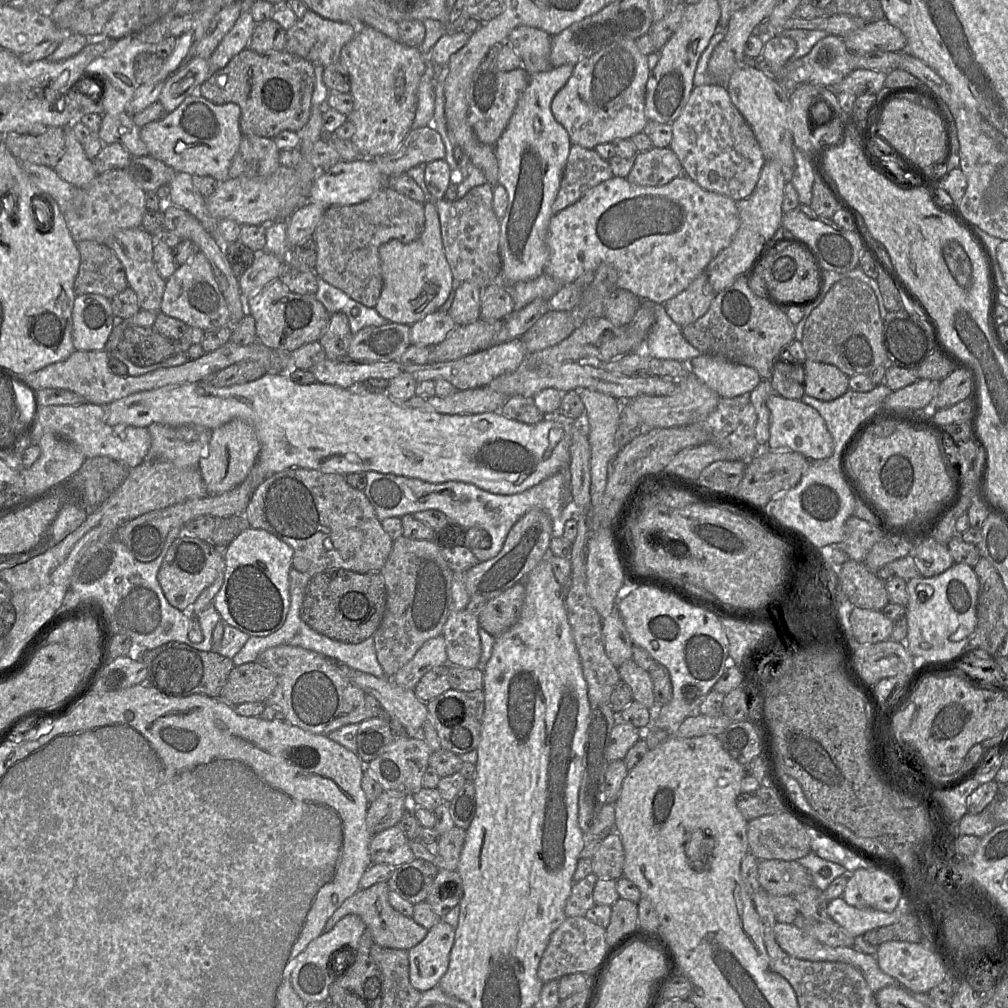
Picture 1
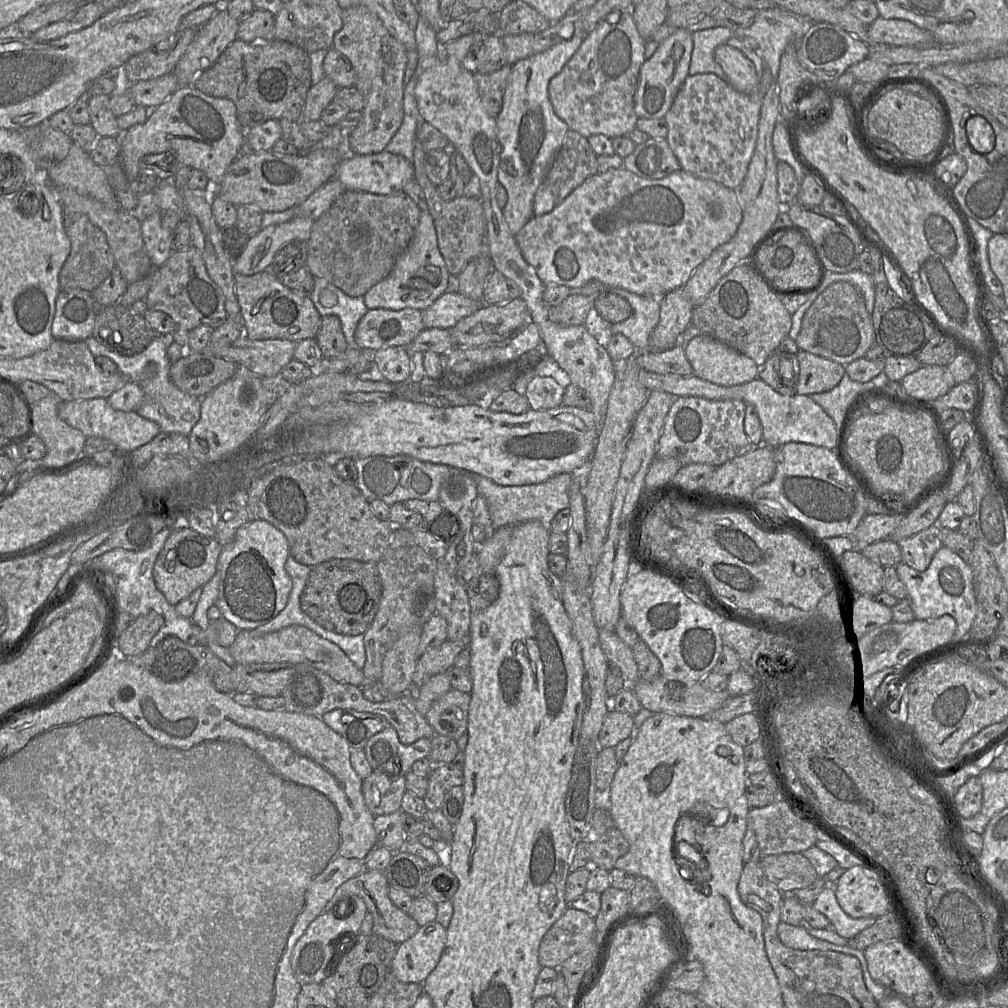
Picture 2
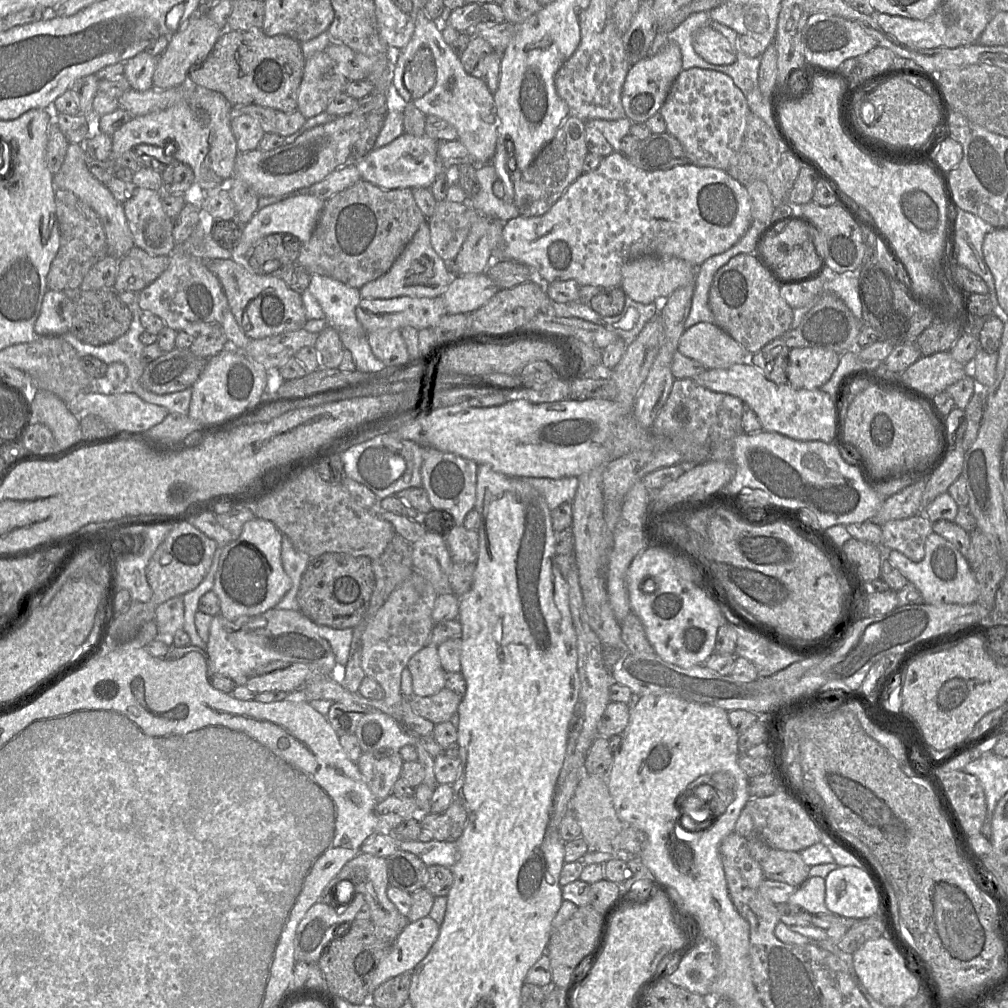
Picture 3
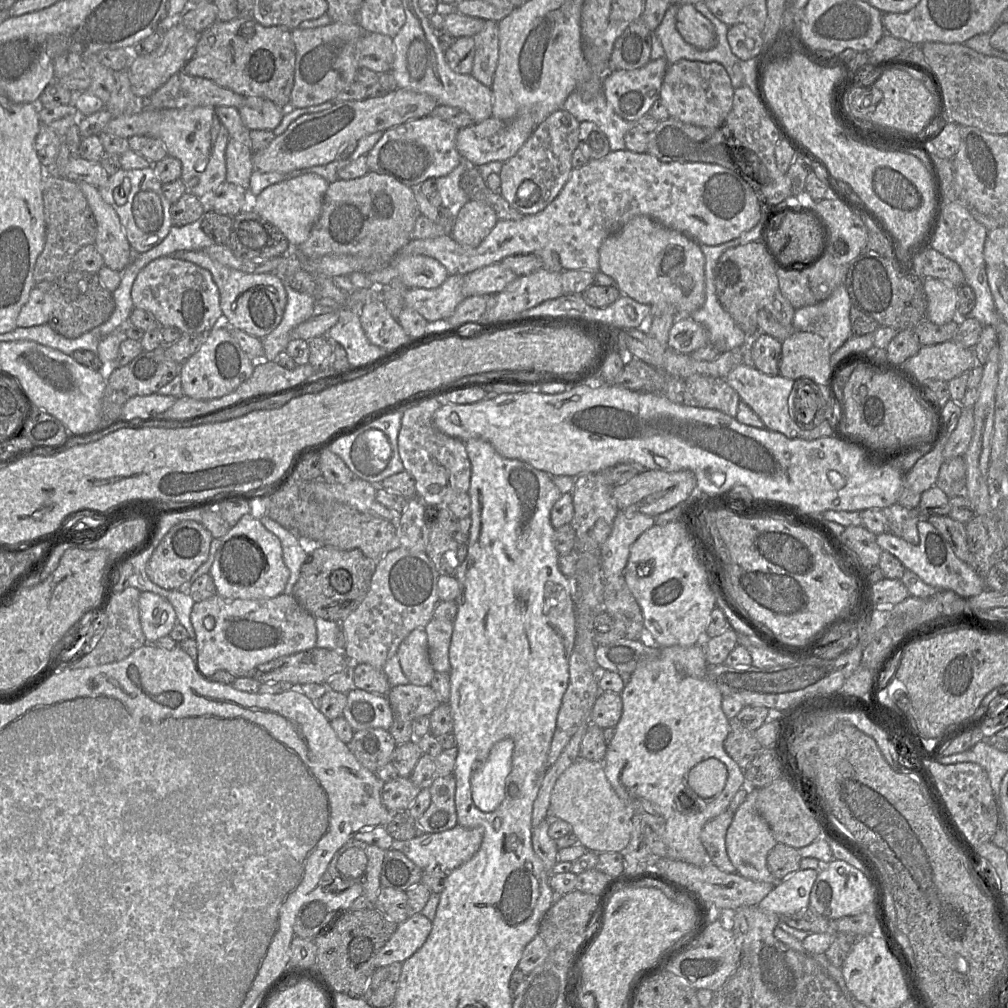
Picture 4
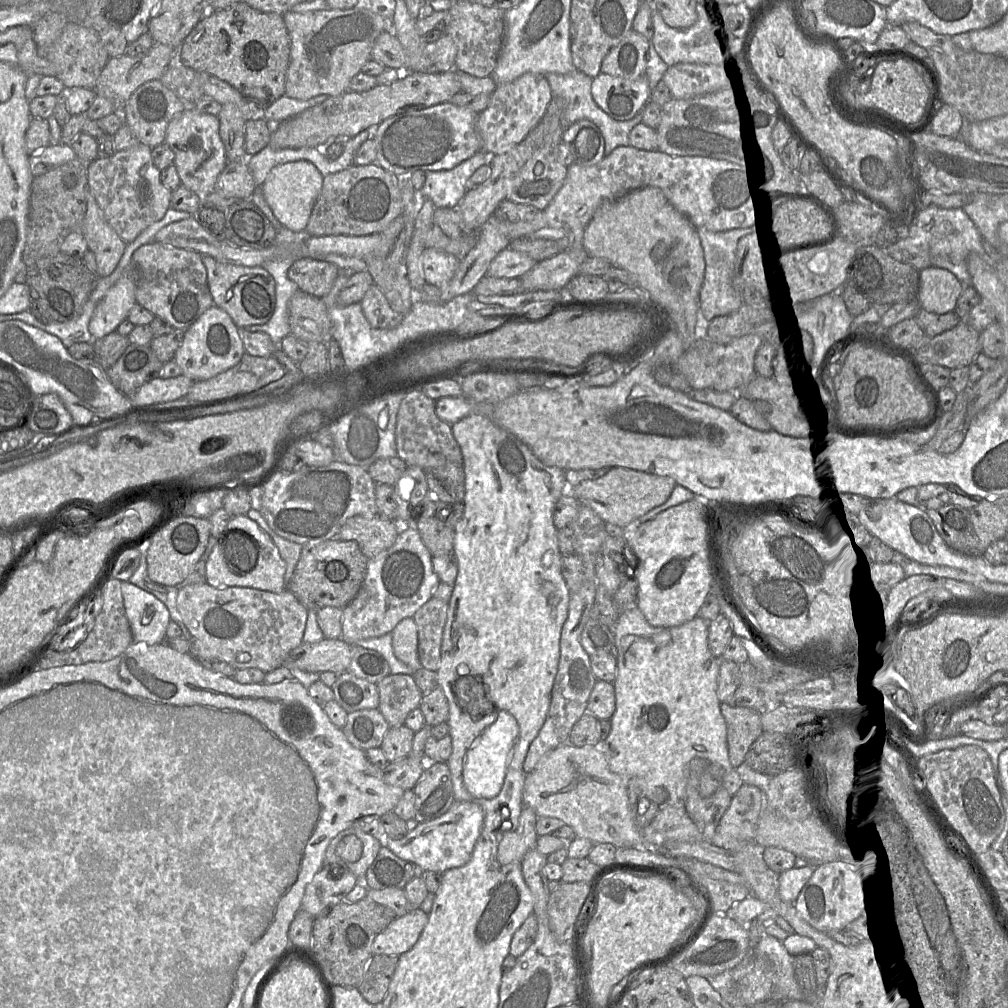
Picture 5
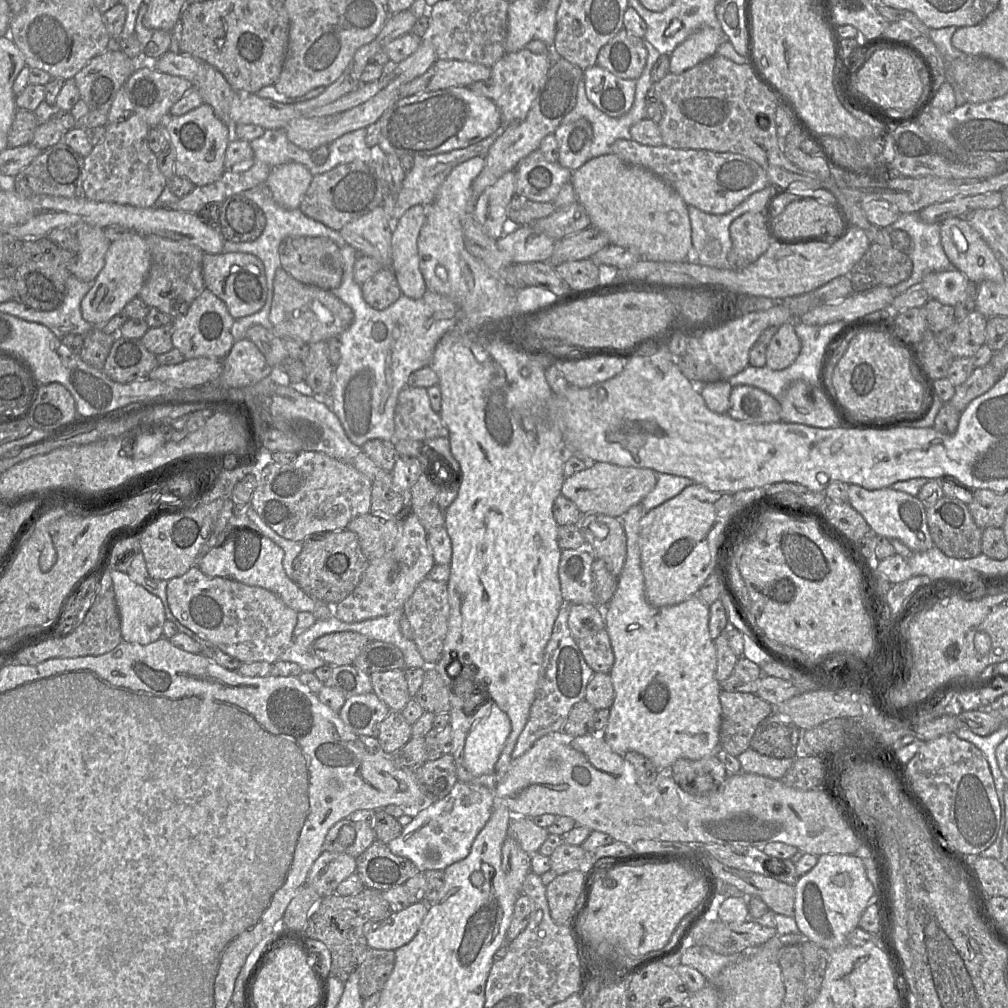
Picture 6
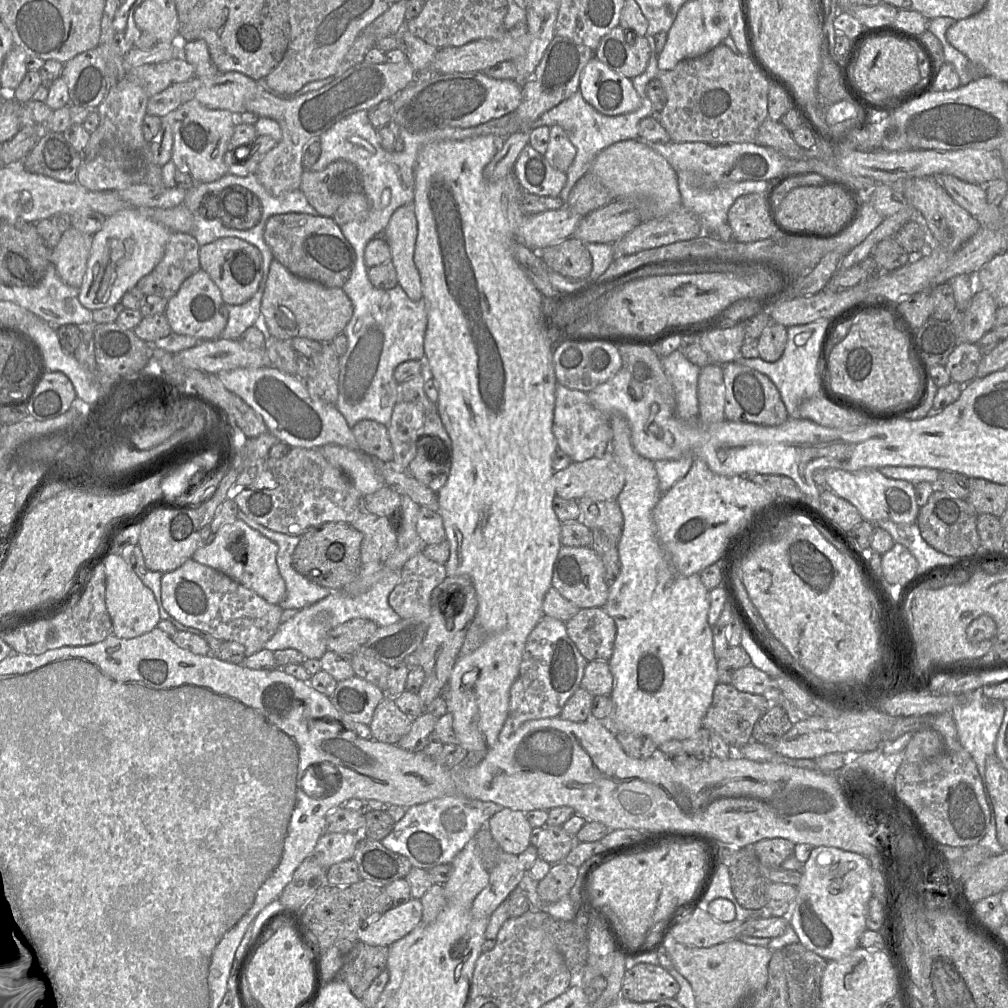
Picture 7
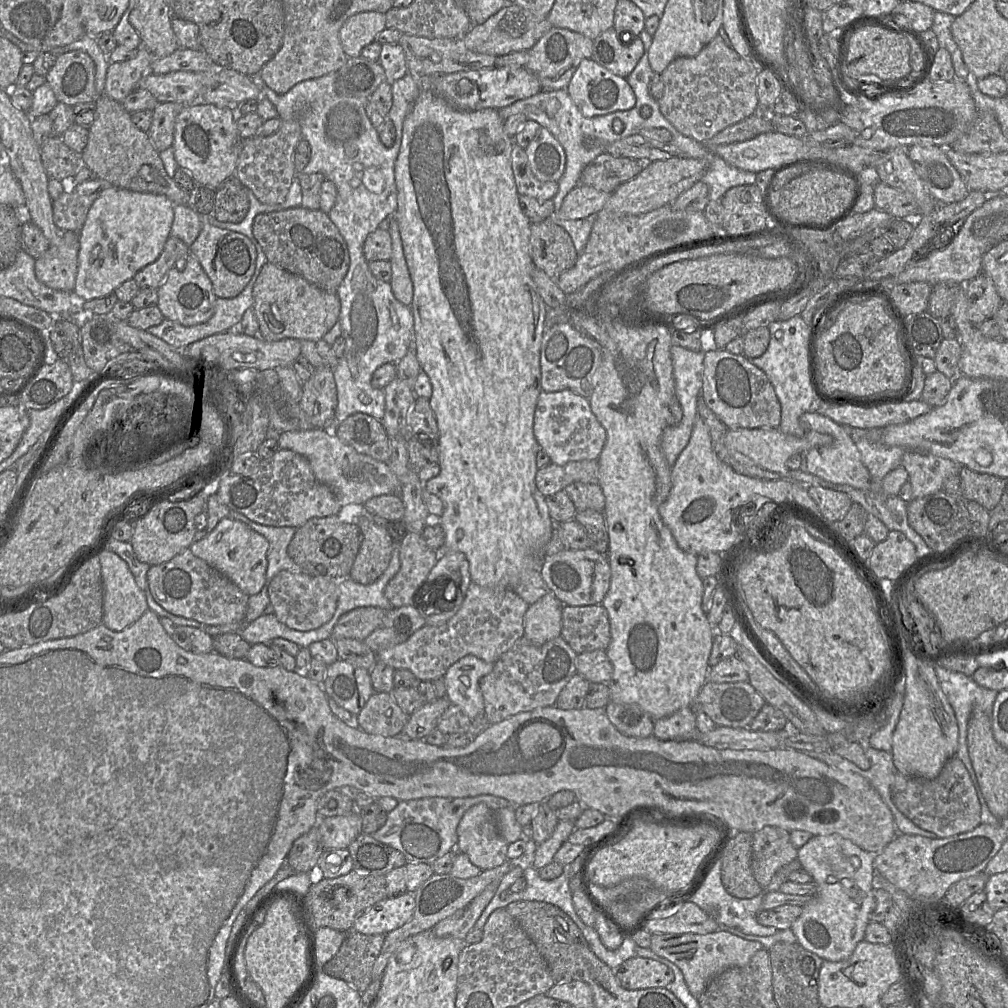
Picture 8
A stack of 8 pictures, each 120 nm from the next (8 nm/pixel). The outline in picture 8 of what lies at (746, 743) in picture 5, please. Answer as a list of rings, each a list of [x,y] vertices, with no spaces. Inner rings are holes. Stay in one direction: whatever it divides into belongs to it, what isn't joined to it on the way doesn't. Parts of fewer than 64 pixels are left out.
[[[707,681],[690,707],[701,709],[716,726],[749,728],[765,703],[749,682]]]

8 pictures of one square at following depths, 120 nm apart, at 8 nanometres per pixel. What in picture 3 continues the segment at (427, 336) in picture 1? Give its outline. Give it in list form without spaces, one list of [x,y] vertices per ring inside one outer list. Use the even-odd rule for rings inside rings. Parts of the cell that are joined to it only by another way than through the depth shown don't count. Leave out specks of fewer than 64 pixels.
[[[487,273],[455,275],[442,298],[447,314],[471,314],[498,291]]]

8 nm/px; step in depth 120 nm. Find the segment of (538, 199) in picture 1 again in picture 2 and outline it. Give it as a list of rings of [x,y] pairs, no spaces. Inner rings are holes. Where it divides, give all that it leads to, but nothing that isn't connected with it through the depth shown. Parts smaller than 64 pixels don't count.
[[[575,29],[569,40],[561,41],[543,52],[511,65],[496,124],[501,157],[497,179],[507,191],[507,202],[502,211],[513,236],[533,217],[535,193],[569,129],[568,125],[556,115],[550,102],[549,82],[576,53],[584,36],[583,30]]]

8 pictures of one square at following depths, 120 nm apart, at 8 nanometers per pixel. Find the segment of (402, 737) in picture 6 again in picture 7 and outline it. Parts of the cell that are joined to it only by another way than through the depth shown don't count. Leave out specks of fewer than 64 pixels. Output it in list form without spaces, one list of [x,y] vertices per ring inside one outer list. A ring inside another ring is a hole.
[[[384,697],[373,713],[369,728],[374,740],[397,744],[408,733],[412,720],[401,712],[394,700]]]

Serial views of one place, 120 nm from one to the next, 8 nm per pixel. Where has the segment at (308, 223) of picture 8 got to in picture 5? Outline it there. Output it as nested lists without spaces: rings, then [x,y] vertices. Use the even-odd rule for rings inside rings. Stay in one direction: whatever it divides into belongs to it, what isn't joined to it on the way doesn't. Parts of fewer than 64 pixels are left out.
[[[301,258],[292,262],[287,275],[301,291],[323,298],[331,290],[338,273],[339,269],[328,261]]]

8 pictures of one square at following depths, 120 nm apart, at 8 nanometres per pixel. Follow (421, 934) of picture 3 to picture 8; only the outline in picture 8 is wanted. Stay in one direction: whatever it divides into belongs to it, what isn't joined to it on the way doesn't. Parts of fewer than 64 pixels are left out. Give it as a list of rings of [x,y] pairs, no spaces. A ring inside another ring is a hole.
[[[409,892],[397,897],[386,897],[363,911],[354,921],[351,930],[368,935],[386,935],[409,921],[414,910],[414,895]]]

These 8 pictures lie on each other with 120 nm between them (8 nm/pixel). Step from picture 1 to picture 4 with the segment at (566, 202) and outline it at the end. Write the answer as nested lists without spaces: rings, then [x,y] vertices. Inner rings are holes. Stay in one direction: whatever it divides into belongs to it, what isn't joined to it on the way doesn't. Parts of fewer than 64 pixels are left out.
[[[559,109],[536,126],[521,148],[503,162],[499,178],[499,194],[510,207],[523,216],[544,210],[560,193],[567,182],[572,166],[573,152],[579,145],[580,121],[571,113]]]

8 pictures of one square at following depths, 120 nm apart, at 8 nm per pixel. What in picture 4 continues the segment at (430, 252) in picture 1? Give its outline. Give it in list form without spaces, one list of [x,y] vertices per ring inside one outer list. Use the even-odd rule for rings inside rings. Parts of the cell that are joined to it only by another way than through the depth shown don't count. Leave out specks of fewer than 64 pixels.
[[[426,255],[395,256],[388,265],[368,274],[372,287],[386,286],[399,279],[407,289],[434,289],[449,276],[438,260]]]

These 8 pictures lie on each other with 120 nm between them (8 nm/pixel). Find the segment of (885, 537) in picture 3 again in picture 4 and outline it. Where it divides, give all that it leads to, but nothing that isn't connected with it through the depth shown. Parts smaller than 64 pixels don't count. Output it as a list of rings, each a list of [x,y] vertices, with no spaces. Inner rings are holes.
[[[895,503],[885,508],[869,508],[860,512],[862,526],[875,535],[892,534],[906,542],[916,545],[919,543],[917,524],[919,521],[928,521],[928,516],[919,513],[918,508],[905,508]]]

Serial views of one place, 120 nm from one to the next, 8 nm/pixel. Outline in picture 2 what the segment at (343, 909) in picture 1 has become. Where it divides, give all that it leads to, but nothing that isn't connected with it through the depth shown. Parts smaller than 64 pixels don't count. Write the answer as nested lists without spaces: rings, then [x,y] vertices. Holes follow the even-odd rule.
[[[363,871],[357,876],[341,884],[333,897],[328,901],[323,911],[332,911],[338,902],[347,897],[360,897],[367,911],[373,917],[373,933],[388,939],[396,944],[401,944],[411,938],[419,929],[417,922],[407,913],[396,907],[388,895],[388,880],[385,871]]]

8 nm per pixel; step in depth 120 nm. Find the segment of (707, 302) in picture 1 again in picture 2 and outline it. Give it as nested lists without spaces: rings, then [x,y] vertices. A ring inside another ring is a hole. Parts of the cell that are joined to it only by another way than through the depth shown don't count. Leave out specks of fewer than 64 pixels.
[[[682,288],[659,298],[660,318],[649,337],[647,351],[662,352],[673,347],[679,335],[692,324],[694,305]]]

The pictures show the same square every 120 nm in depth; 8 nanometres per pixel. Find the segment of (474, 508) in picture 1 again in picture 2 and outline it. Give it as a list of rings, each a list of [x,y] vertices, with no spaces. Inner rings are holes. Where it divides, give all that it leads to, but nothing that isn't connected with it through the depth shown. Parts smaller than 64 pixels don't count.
[[[406,455],[370,456],[354,460],[357,469],[356,488],[368,501],[382,500],[388,506],[404,503],[409,499],[438,501],[443,480],[449,475],[451,467],[412,458]],[[469,473],[469,475],[476,482],[478,494],[487,502],[494,530],[530,520],[539,521],[544,526],[549,526],[550,530],[555,515],[560,510],[570,507],[569,489],[573,481],[570,473],[558,474],[542,483],[520,486],[502,486],[479,474]]]

